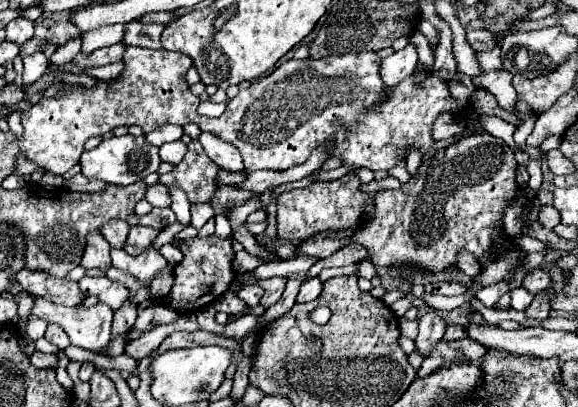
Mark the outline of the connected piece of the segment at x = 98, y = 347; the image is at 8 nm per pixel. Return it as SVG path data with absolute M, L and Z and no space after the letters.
M37 297L31 309L33 317L45 319L47 323L57 323L65 329L71 339L71 345L89 349L99 355L105 353L105 345L111 341L111 319L113 311L109 305L97 303L95 307L65 307L57 305L45 297Z

